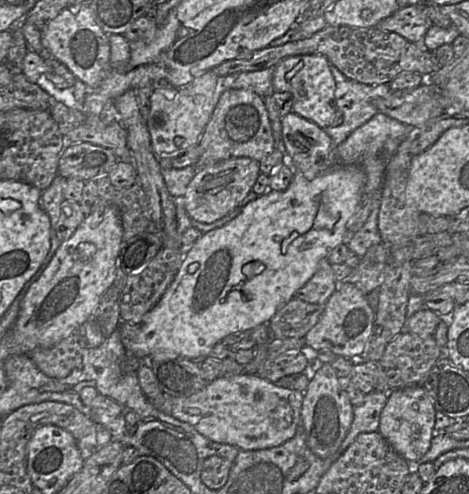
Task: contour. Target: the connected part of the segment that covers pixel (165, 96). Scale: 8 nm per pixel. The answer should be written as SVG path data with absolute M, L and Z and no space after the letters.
M208 70L182 87L156 89L150 97L150 111L146 125L155 154L173 154L196 145L215 108L215 90L218 76Z

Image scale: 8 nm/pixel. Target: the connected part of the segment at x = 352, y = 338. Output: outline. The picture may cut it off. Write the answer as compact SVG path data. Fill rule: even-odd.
M338 283L337 289L324 304L319 321L304 337L305 345L317 352L330 350L337 356L356 361L364 357L374 320L375 311L370 307L367 295L353 284Z

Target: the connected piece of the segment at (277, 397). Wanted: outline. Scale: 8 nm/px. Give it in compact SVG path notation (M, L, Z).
M242 372L232 377L219 376L212 382L207 383L204 388L202 388L198 392L188 397L173 397L173 396L164 394L162 404L160 404L159 407L156 407L156 409L180 421L183 421L192 425L201 435L203 435L204 437L214 442L230 444L230 445L236 446L240 450L260 450L260 449L279 446L283 444L284 442L292 439L295 436L297 428L301 422L301 408L302 408L303 396L304 395L302 392L299 392L295 389L287 389L287 388L279 387L275 383L267 379L261 378L257 376L256 374L249 375L249 374Z

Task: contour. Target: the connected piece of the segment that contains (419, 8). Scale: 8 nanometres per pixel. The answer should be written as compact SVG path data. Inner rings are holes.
M413 4L398 8L382 19L376 28L397 33L411 43L421 43L432 25L428 5Z

